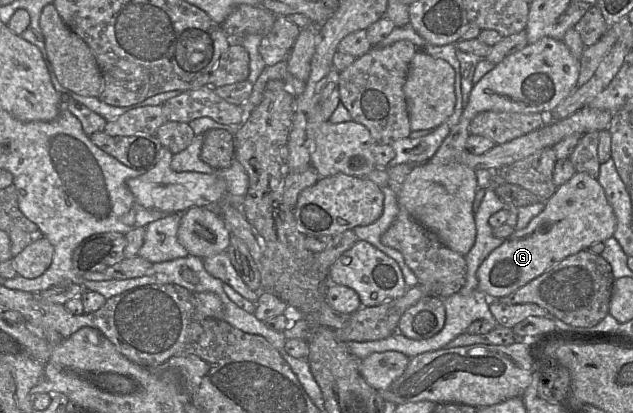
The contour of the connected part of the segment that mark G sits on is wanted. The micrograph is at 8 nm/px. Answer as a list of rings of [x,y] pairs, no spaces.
[[[576,172],[569,181],[557,187],[554,194],[545,202],[544,209],[532,218],[525,228],[515,230],[485,258],[477,271],[478,289],[488,298],[505,297],[542,275],[564,258],[588,249],[597,242],[605,242],[614,235],[616,226],[617,219],[613,208],[598,179],[585,172]]]

